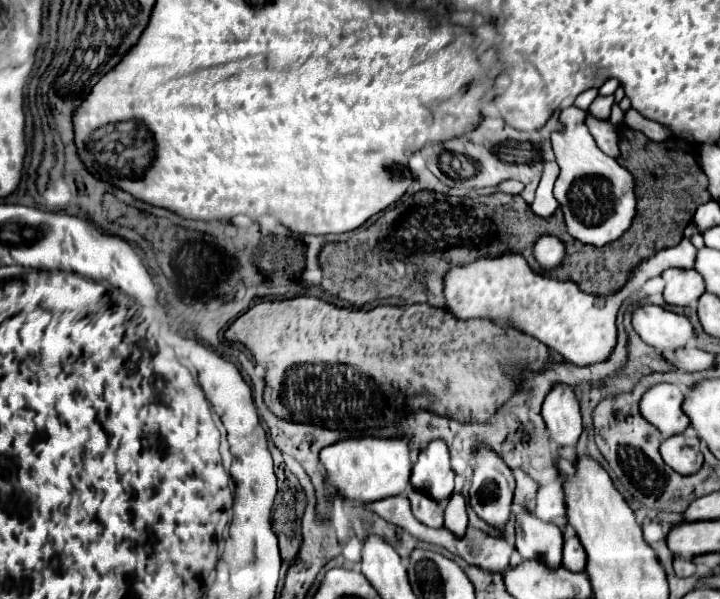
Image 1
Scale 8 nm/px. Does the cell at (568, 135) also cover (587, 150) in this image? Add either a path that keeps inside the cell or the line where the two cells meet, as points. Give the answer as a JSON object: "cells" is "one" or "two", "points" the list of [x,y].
{"cells":"one","points":[[576,146]]}

